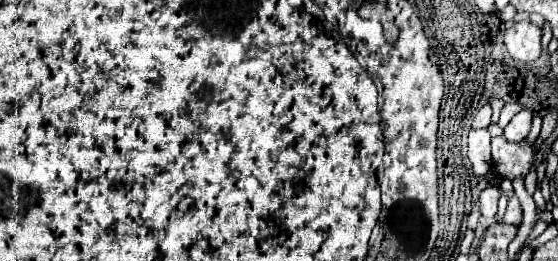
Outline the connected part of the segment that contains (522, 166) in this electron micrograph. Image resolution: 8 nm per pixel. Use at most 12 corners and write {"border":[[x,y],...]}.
{"border":[[492,138],[500,178],[526,176],[534,164],[528,140]]}

